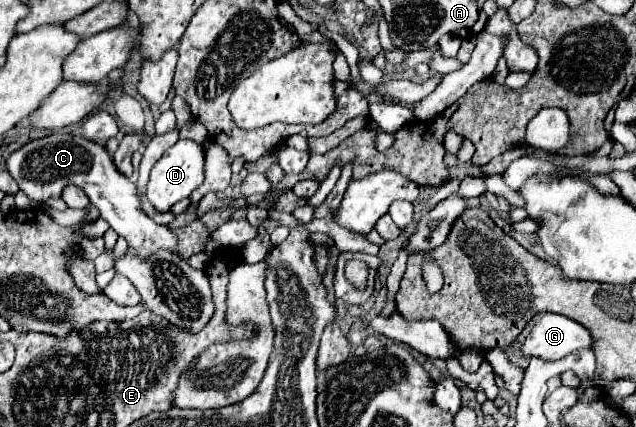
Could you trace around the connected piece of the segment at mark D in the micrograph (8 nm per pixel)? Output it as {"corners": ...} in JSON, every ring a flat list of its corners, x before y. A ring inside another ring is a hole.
{"corners":[[179,140,153,166,145,194,159,212,167,212,175,202,187,198,195,188,199,188,203,184,203,180,205,180,205,150,203,150,203,146,197,144,195,140]]}

